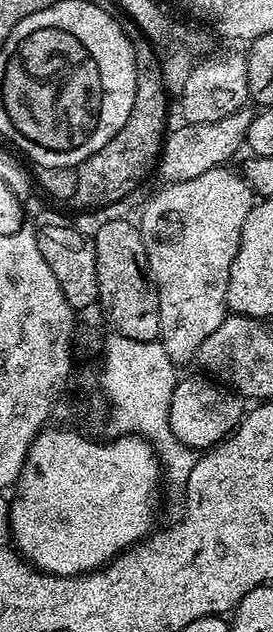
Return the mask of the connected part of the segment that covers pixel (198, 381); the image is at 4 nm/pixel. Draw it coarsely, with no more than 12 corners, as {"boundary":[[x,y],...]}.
{"boundary":[[205,375],[172,390],[170,429],[209,450],[244,415],[238,393]]}

